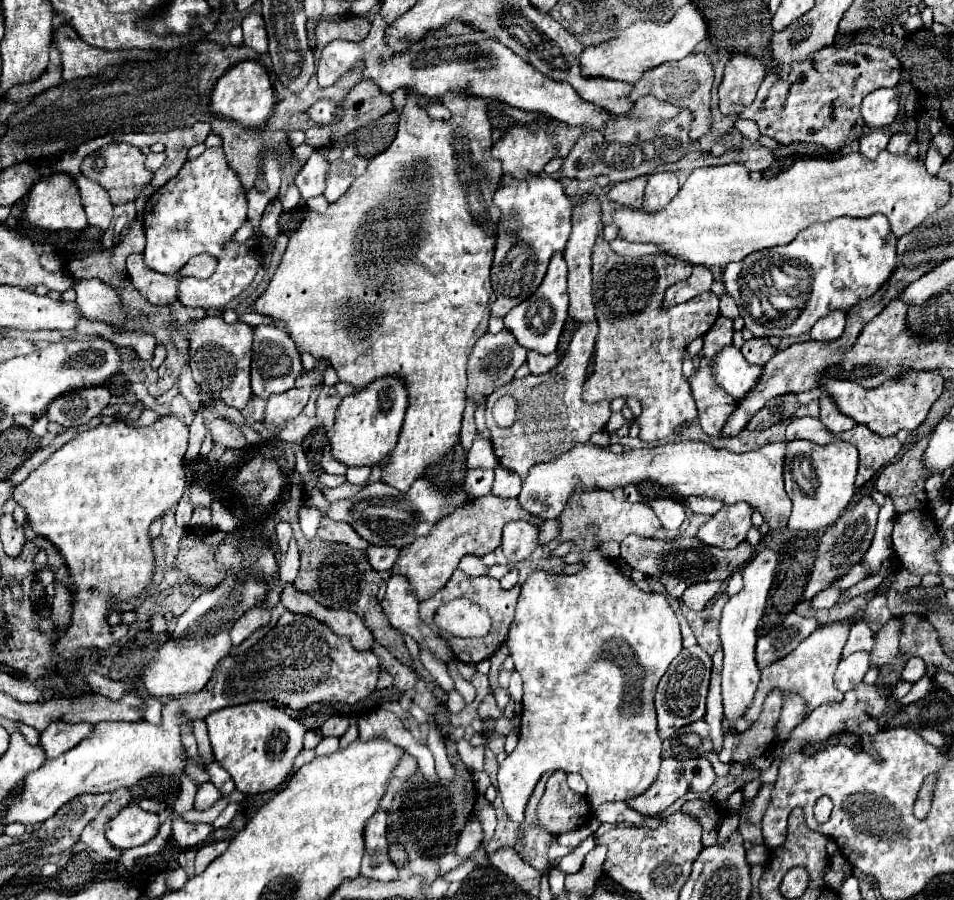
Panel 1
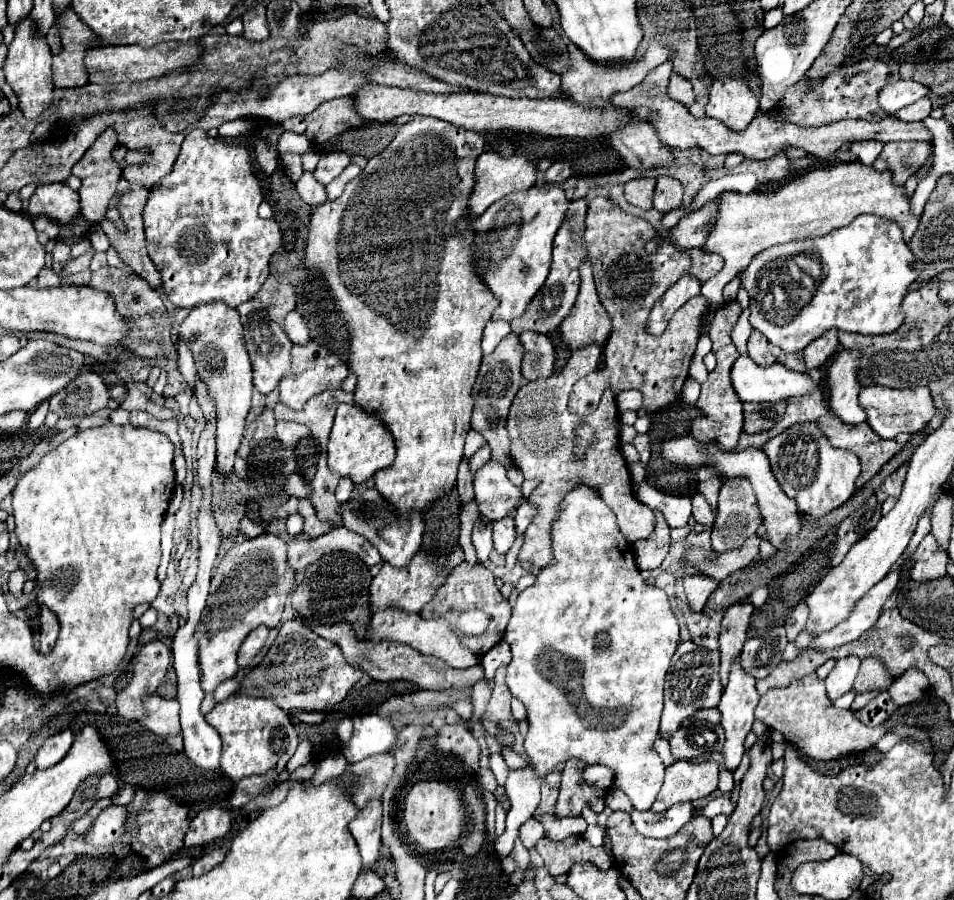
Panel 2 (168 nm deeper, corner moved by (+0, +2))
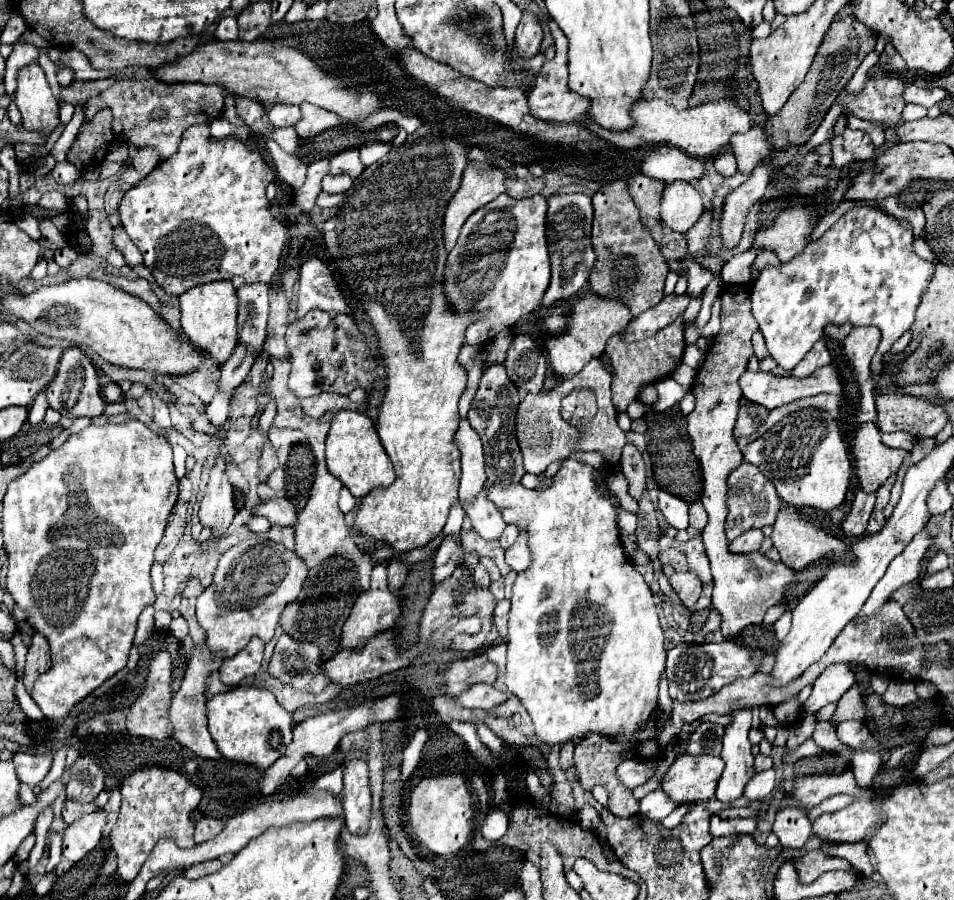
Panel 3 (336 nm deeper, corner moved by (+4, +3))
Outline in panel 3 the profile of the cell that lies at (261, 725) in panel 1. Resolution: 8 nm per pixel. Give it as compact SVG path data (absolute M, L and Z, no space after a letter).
M238 686L216 694L206 702L208 730L220 750L220 756L266 770L272 766L292 742L292 716L278 704L274 694L256 686Z

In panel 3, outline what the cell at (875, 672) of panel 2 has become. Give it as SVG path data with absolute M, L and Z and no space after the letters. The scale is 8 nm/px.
M854 684L838 702L838 710L832 716L832 724L836 726L842 720L862 720L866 714L866 704L862 698L862 690L858 684Z

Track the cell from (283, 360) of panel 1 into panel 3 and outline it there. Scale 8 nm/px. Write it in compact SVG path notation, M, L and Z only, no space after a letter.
M248 284L238 288L238 340L256 358L264 352L268 318L268 286Z

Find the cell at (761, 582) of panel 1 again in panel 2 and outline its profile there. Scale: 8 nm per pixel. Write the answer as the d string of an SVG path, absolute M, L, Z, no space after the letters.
M740 659L732 663L732 669L730 669L730 681L724 689L724 695L722 695L722 701L718 705L718 711L722 713L722 729L726 733L726 741L724 741L724 747L722 747L722 757L724 757L724 767L732 773L738 769L740 761L742 761L742 755L746 753L744 749L744 739L746 735L750 733L752 729L752 723L754 723L754 709L758 705L758 699L760 695L756 693L756 679L754 677L748 677L748 673L744 673L740 669Z

